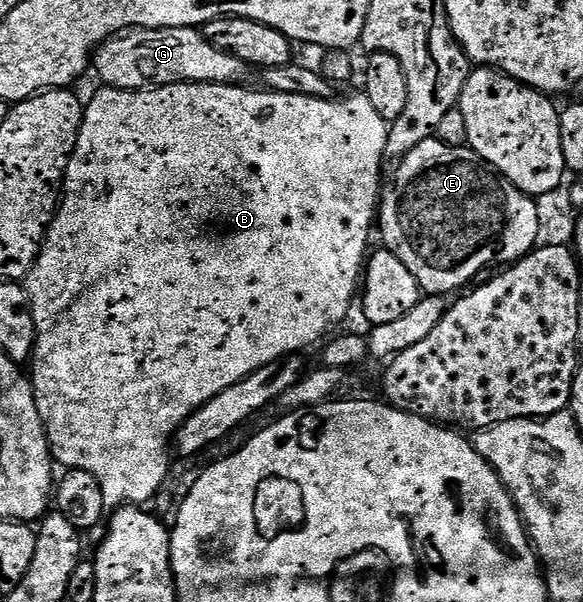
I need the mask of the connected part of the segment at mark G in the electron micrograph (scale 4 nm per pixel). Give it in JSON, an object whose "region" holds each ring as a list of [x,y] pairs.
{"region":[[[140,27],[113,36],[97,48],[92,59],[93,70],[98,70],[101,81],[107,87],[119,87],[125,91],[144,91],[151,87],[167,87],[173,83],[229,83],[242,85],[252,75],[252,68],[240,57],[220,49],[196,27]]]}

